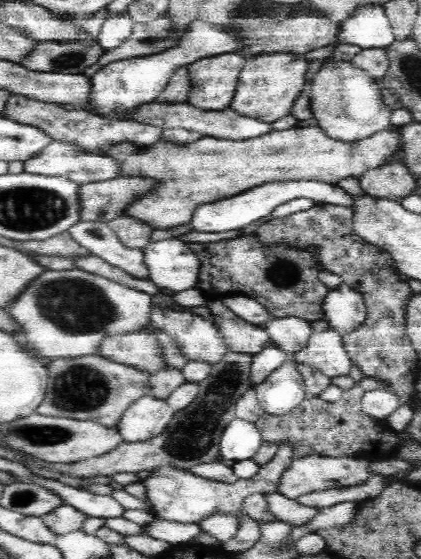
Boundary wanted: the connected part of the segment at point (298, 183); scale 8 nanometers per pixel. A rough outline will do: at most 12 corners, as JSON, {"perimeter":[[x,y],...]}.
{"perimeter":[[274,180],[202,205],[196,231],[242,227],[307,197],[344,204],[349,195],[318,180]]}

